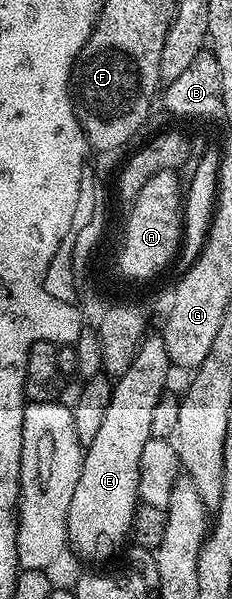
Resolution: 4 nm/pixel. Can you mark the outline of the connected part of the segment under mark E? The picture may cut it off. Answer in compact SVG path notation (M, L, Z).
M161 333L152 334L143 337L139 342L137 350L134 351L134 358L130 361L128 372L121 374L113 383L112 400L108 404L108 412L104 415L100 429L96 431L96 440L92 440L92 444L85 447L82 455L80 480L76 484L76 492L72 495L72 505L68 508L66 541L69 549L75 550L86 562L102 562L127 545L134 513L140 504L138 497L140 454L144 444L151 438L152 412L156 408L156 400L160 400L160 396L167 393L166 377L172 373Z

